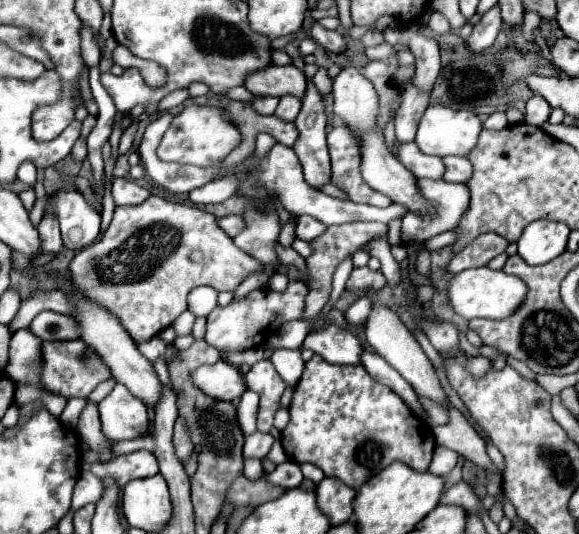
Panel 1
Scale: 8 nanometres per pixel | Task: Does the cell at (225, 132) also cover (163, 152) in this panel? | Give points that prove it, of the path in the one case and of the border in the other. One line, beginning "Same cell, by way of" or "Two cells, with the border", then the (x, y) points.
Same cell, by way of (185, 136)

